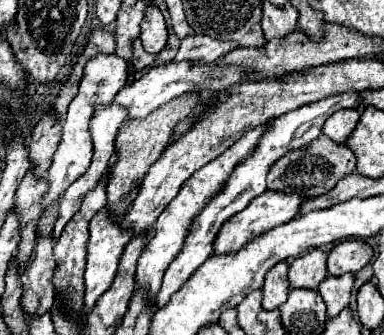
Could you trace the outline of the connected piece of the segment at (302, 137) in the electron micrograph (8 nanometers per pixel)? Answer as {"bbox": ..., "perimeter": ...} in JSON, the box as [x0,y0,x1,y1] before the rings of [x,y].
{"bbox":[157,91,361,307],"perimeter":[[[343,91],[343,93],[337,93],[337,95],[331,95],[331,97],[325,97],[325,99],[319,99],[315,103],[309,103],[305,107],[299,107],[295,111],[289,111],[277,119],[273,119],[269,123],[269,127],[265,129],[265,133],[261,135],[255,151],[243,159],[235,169],[233,173],[229,175],[229,179],[225,181],[225,185],[221,187],[219,193],[215,193],[207,203],[205,207],[201,209],[201,213],[193,219],[191,227],[189,227],[189,233],[187,233],[187,239],[183,243],[183,249],[179,251],[179,255],[173,259],[173,263],[169,265],[165,277],[163,277],[163,285],[157,293],[157,307],[165,307],[165,303],[169,303],[169,297],[185,283],[185,279],[189,279],[189,275],[193,275],[193,271],[205,263],[205,259],[209,259],[213,255],[213,241],[221,229],[221,225],[231,219],[233,215],[237,215],[239,211],[243,211],[249,201],[257,195],[261,195],[265,191],[265,175],[269,171],[269,167],[281,157],[285,155],[287,151],[291,149],[299,149],[299,147],[305,147],[309,145],[313,139],[317,139],[321,135],[321,127],[325,123],[325,119],[343,109],[343,107],[351,107],[351,109],[357,109],[361,105],[359,101],[359,93],[357,91]]]}

